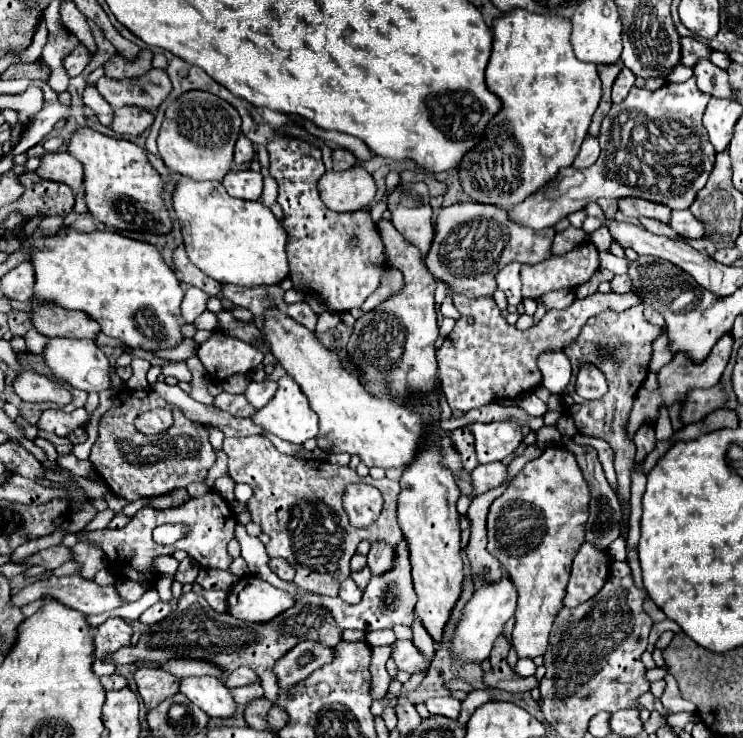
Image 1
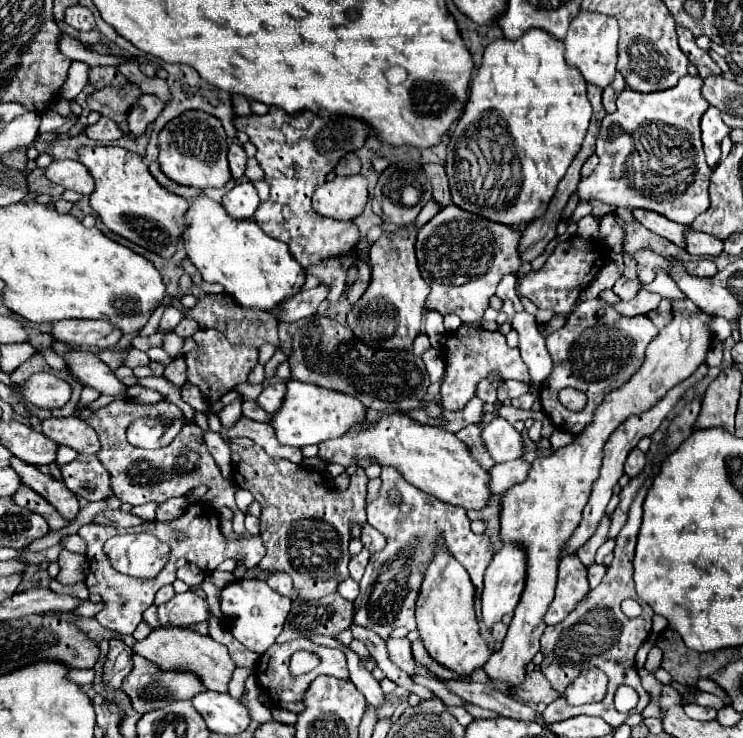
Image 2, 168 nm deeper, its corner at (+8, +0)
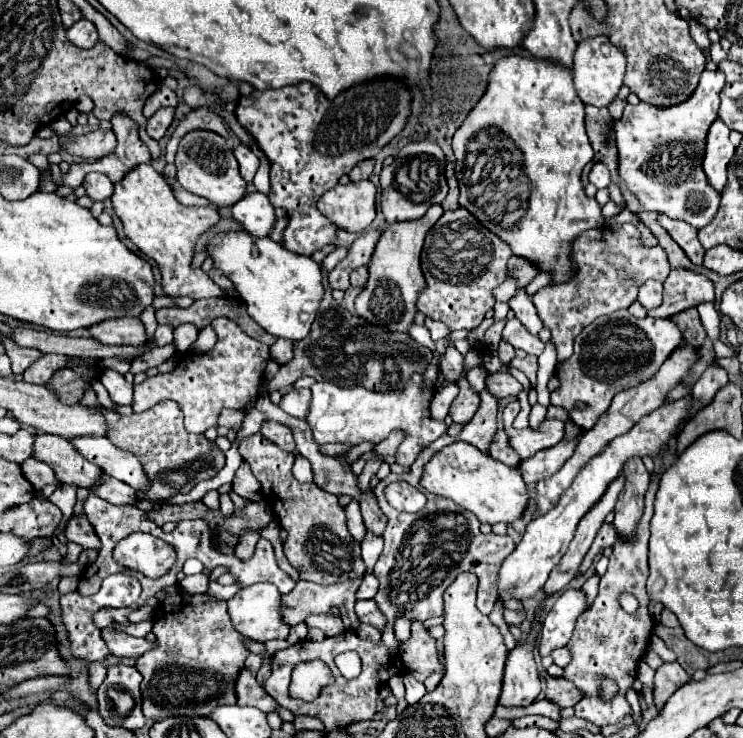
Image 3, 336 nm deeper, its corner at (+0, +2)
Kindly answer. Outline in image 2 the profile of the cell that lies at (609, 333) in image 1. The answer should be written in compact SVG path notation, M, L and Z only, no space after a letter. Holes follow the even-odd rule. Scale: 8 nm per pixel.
M572 312L568 322L546 338L546 348L550 350L554 370L550 372L550 378L546 378L546 382L540 386L542 408L558 426L558 430L584 430L584 426L592 420L594 410L602 404L604 396L610 390L624 386L638 372L646 356L646 346L656 336L658 328L648 316L618 316L616 320L608 322L598 314L590 318L576 318ZM566 386L582 390L588 396L588 404L582 412L570 412L560 404L558 392Z

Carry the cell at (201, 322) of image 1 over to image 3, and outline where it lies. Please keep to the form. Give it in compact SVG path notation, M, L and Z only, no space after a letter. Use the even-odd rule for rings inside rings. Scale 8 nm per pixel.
M182 324L178 328L174 328L174 344L178 352L186 352L190 350L190 346L194 344L198 336L198 328L194 324Z

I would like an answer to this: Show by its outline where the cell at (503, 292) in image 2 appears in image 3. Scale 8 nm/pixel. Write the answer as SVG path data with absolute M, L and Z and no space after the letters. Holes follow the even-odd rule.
M524 288L516 290L516 294L510 298L508 306L514 310L516 318L518 318L530 332L534 332L534 334L540 332L542 320L540 320L538 312L536 312L536 308L534 308L534 304L532 304L532 300L530 300L530 296L526 294Z

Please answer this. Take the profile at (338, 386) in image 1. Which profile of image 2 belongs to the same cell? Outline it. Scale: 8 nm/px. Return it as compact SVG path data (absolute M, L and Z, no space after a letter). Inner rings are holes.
M396 412L392 416L382 416L378 424L364 428L368 422L356 424L346 436L338 440L326 440L320 444L320 458L324 462L338 462L342 466L356 464L360 458L374 458L380 466L394 466L406 482L414 484L418 490L440 498L440 502L462 506L466 510L482 510L490 496L490 474L474 462L466 444L456 438L456 434L444 432L436 426L422 426L410 416Z

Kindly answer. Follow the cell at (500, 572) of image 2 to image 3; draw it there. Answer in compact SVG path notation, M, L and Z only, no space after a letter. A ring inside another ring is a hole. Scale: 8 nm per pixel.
M680 398L676 402L668 402L668 404L660 406L658 410L650 412L648 416L644 416L630 432L626 432L626 434L618 436L614 442L610 442L602 454L598 454L594 460L590 460L590 464L586 464L586 468L582 468L578 472L574 484L562 494L556 508L552 508L544 516L538 516L536 520L532 520L526 526L526 532L524 532L520 544L502 562L502 566L498 570L498 600L502 604L512 598L514 600L532 598L538 590L544 588L550 570L560 562L560 558L568 550L568 544L574 538L574 530L576 530L580 518L588 512L588 508L592 508L600 500L600 496L606 492L610 480L614 480L620 474L620 470L628 458L632 458L632 456L642 458L646 454L656 456L660 452L662 444L668 442L668 438L674 434L680 420L684 420L688 416L690 402L692 402L692 398Z

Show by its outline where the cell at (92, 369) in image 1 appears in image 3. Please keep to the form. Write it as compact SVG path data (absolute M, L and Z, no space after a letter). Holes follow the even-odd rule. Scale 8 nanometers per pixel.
M104 368L100 374L100 382L106 386L110 398L116 404L132 404L132 384L128 384L120 372Z

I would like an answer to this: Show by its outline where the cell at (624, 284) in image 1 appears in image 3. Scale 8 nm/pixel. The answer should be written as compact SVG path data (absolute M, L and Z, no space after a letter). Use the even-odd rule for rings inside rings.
M646 280L640 288L638 288L638 302L648 310L648 308L656 308L656 304L662 302L662 282L656 280Z

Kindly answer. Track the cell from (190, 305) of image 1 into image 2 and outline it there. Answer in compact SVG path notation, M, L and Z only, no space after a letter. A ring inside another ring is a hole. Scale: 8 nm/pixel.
M168 306L168 308L164 310L164 316L162 316L160 324L158 324L158 332L172 332L182 318L184 318L184 314L182 314L178 308Z

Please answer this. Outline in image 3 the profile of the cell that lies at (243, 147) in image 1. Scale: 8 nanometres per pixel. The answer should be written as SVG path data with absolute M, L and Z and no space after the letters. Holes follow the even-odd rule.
M238 144L238 146L234 148L234 156L236 156L238 164L240 164L240 174L242 174L242 178L244 178L246 182L252 182L256 170L258 170L258 166L260 166L258 158L254 156L254 152L252 152L246 144Z

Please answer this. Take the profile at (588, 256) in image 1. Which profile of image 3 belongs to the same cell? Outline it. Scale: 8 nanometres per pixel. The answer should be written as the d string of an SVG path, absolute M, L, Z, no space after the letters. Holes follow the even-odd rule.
M624 224L620 230L598 228L582 232L572 242L570 258L576 266L574 276L562 284L548 284L532 296L538 316L552 332L552 340L558 350L558 362L566 360L572 354L572 342L584 326L588 326L598 316L628 308L636 300L638 284L648 278L662 282L670 272L666 252L660 246L642 246L640 234L632 224Z

